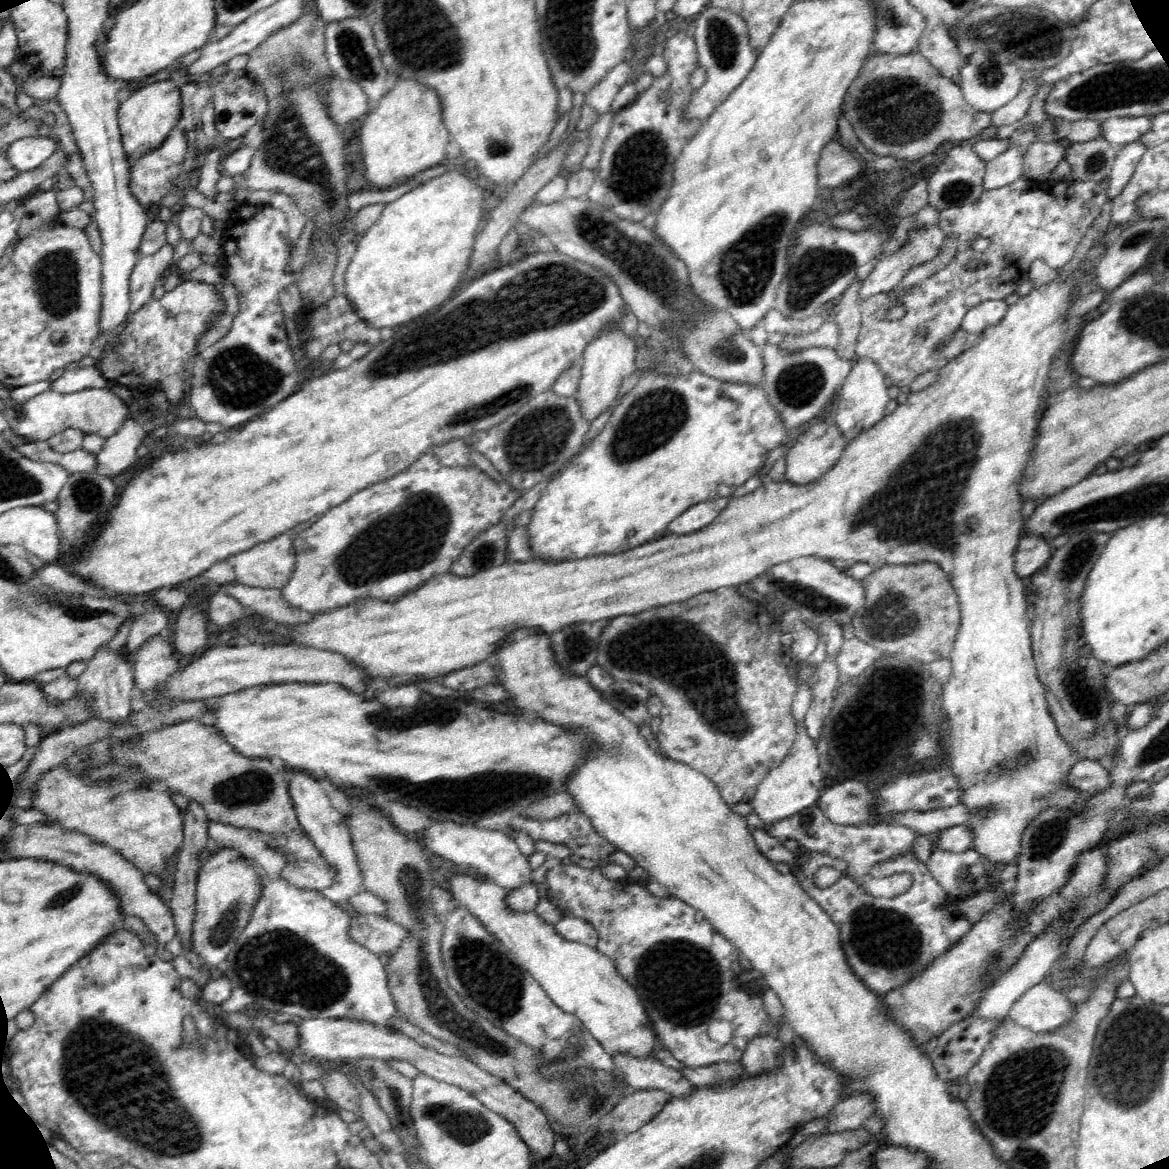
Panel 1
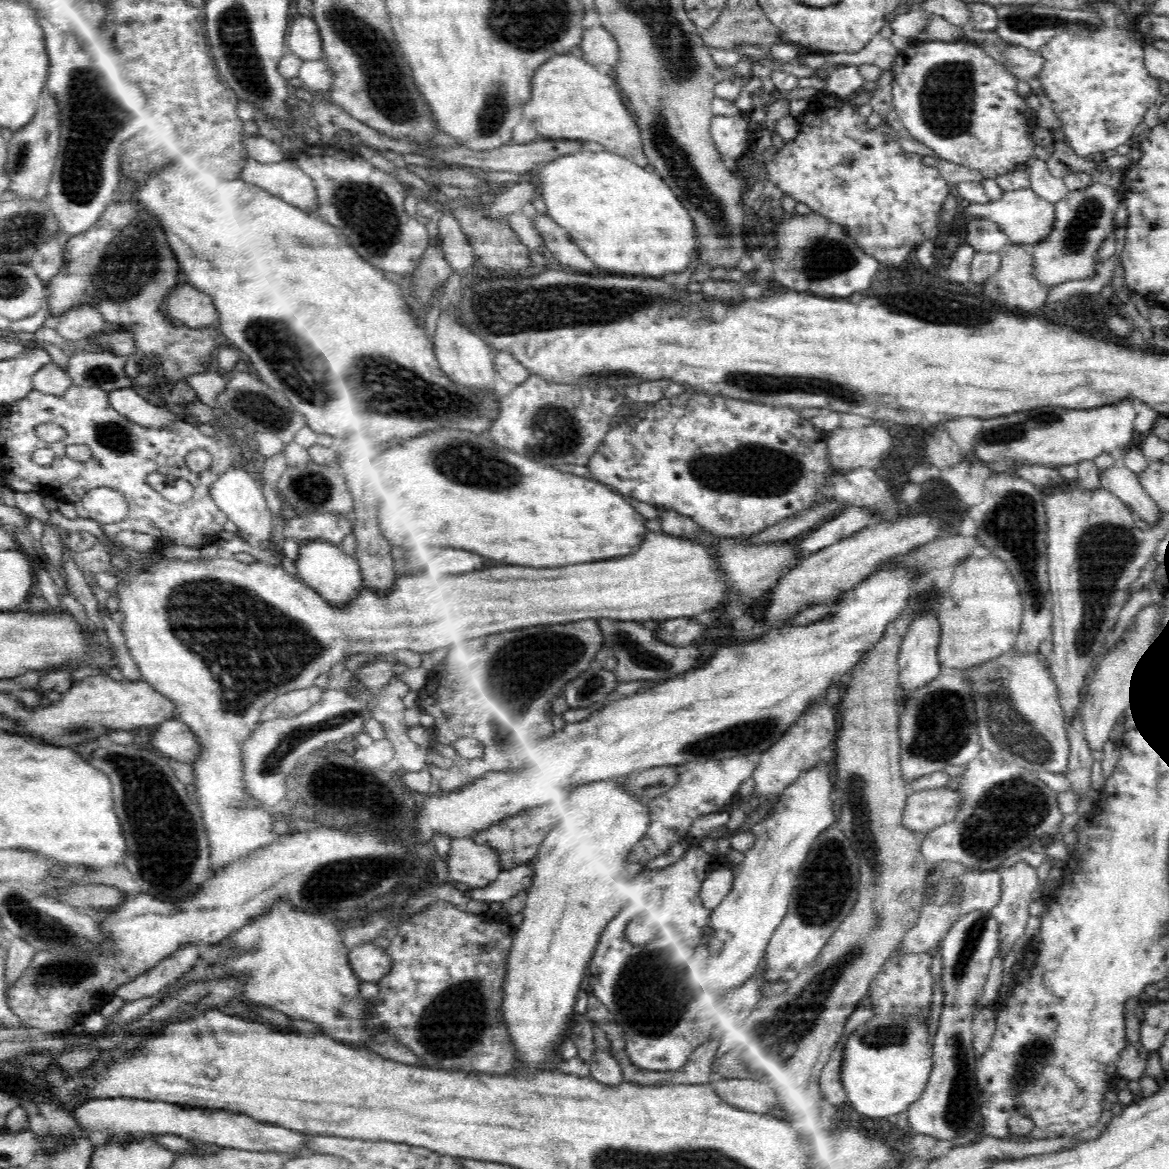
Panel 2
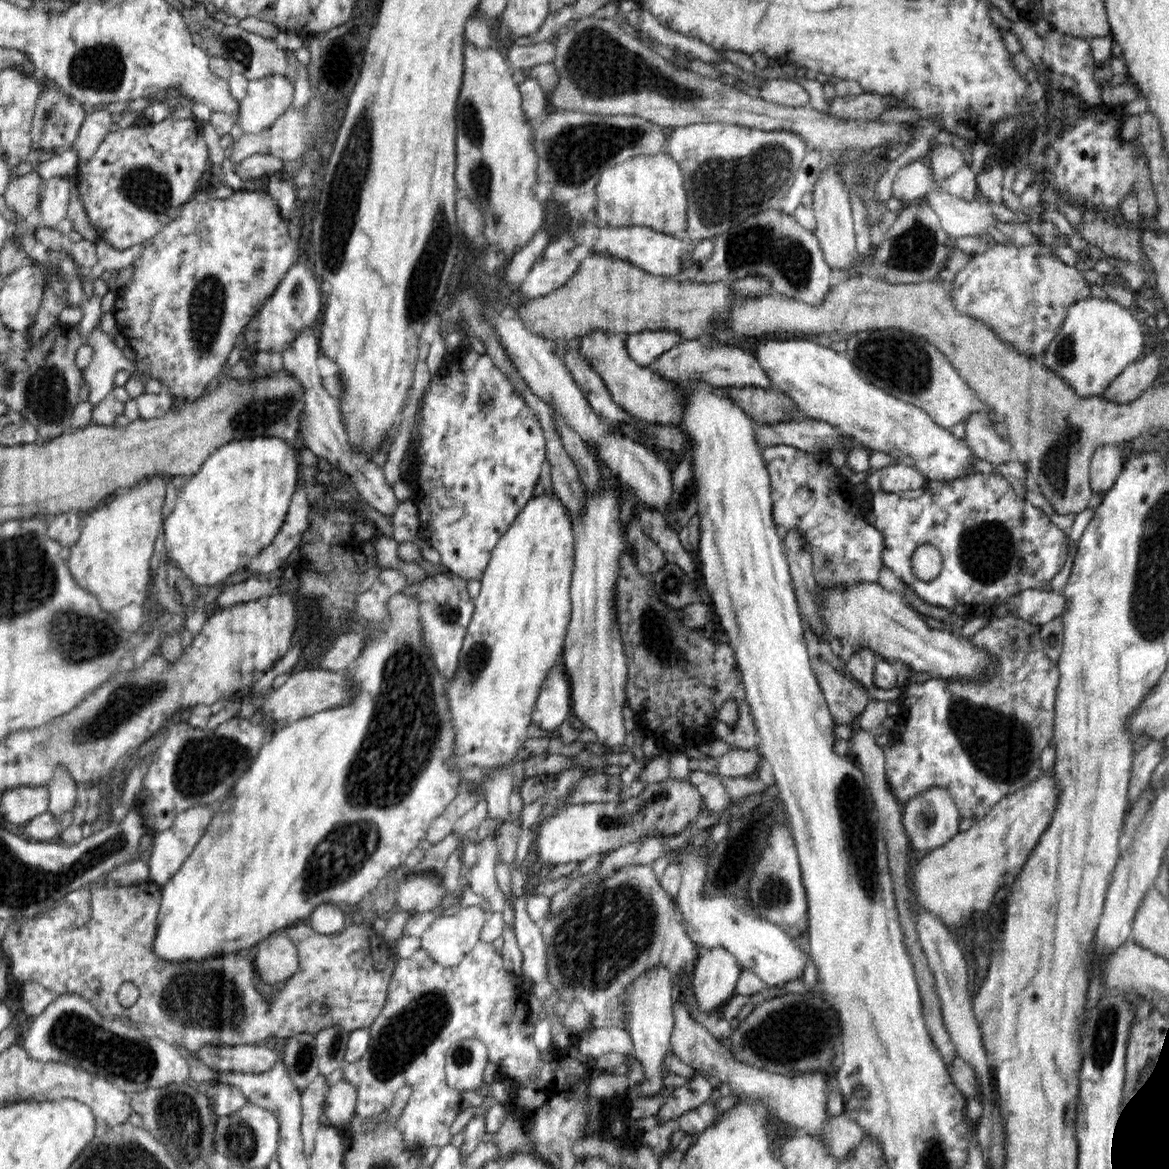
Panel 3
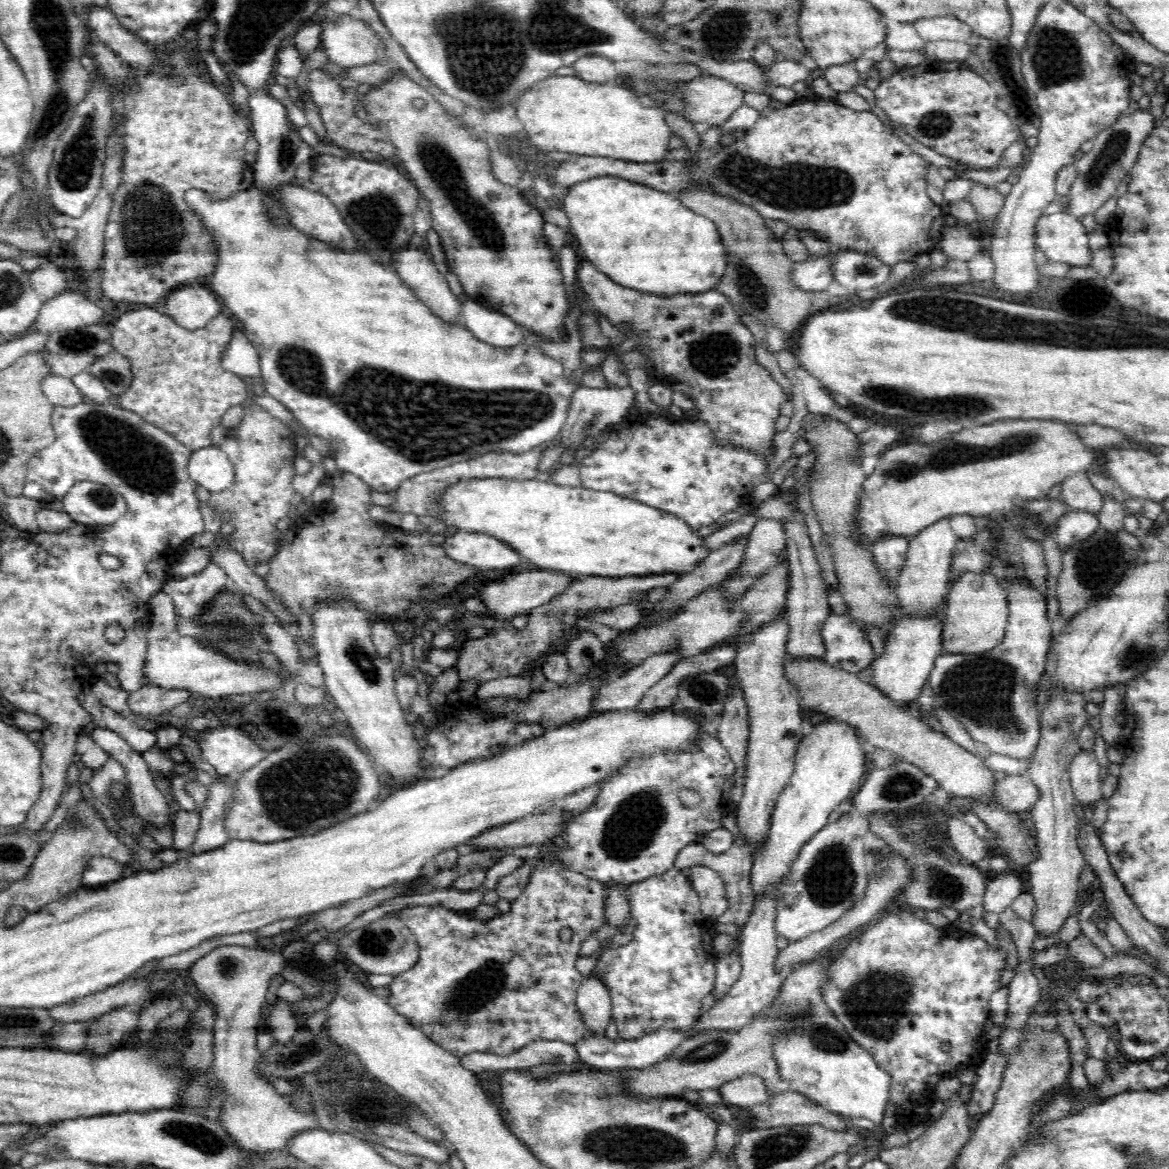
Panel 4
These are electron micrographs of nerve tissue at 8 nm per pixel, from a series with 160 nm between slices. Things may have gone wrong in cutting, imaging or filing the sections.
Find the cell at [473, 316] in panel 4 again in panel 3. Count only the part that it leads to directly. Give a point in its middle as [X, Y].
[339, 656]

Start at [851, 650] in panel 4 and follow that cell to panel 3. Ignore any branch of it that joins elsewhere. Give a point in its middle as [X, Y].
[644, 347]

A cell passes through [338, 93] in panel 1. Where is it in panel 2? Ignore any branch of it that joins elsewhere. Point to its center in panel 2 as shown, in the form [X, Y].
[599, 46]

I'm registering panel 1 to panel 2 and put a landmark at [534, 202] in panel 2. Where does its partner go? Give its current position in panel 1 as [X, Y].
[478, 219]

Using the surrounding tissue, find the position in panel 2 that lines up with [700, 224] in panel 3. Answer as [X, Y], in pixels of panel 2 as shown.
[950, 667]

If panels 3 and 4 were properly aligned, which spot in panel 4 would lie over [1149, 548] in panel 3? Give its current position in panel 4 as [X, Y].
[664, 1145]

